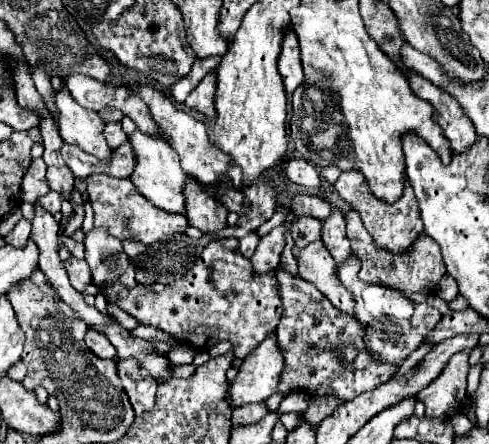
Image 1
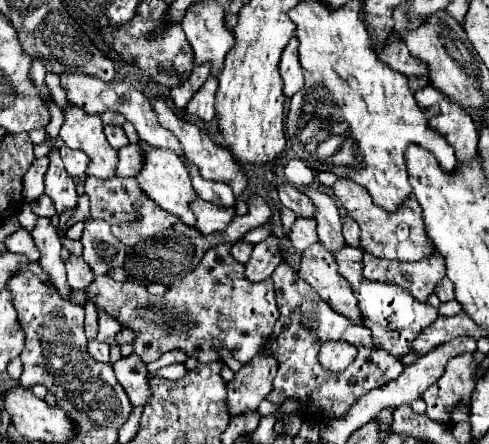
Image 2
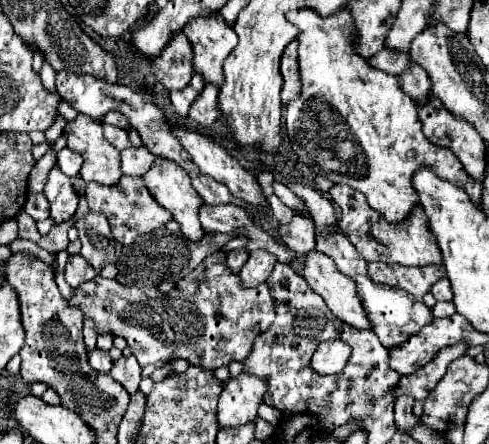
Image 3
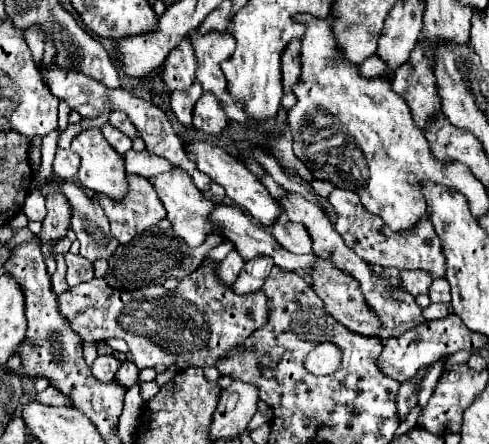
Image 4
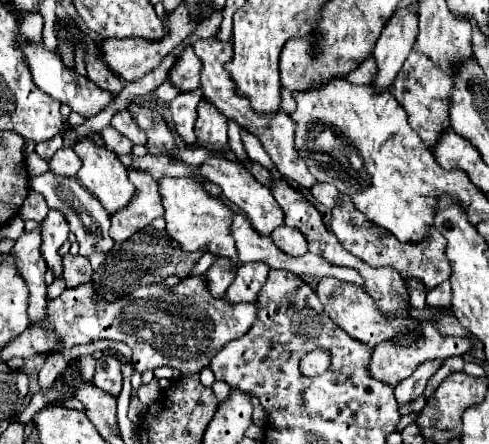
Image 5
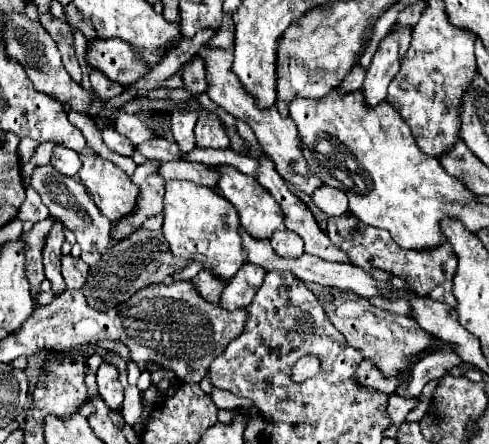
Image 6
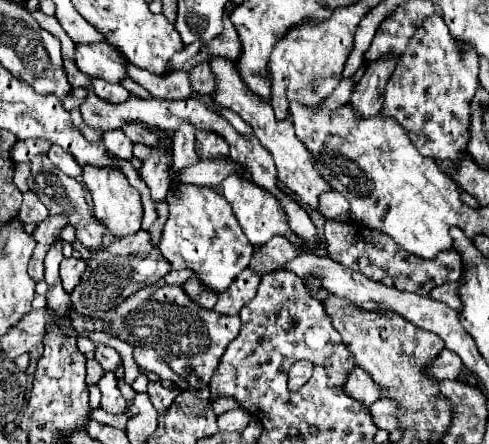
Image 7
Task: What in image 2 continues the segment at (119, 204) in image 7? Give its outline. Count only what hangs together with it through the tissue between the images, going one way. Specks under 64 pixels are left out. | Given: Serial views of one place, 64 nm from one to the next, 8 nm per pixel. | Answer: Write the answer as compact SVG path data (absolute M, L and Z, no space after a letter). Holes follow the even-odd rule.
M66 104L64 112L64 124L60 128L60 138L68 148L82 150L92 160L92 170L88 170L88 176L96 178L112 178L116 170L116 150L108 144L102 128L100 116L92 116L84 112L82 108L76 108L74 104Z

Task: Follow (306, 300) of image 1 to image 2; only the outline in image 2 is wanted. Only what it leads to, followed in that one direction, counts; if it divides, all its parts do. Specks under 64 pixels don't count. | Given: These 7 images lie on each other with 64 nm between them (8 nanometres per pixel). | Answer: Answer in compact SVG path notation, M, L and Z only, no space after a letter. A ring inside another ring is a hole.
M286 262L278 264L278 268L272 272L272 280L276 288L280 318L264 348L278 360L280 368L278 376L274 378L274 390L268 394L268 400L278 406L286 398L300 400L300 416L306 420L314 416L314 410L320 410L320 416L340 418L362 394L380 388L400 376L404 364L398 358L394 360L392 356L388 356L388 352L384 352L382 348L376 348L368 328L328 308L328 302L324 302L308 282L298 278L298 274ZM328 340L348 340L358 348L356 360L344 372L330 372L320 366L320 346Z

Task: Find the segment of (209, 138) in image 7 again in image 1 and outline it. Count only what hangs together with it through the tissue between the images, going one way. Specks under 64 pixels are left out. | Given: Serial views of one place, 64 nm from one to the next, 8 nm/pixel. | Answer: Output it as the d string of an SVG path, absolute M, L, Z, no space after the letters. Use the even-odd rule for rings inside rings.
M210 72L208 76L204 76L204 80L200 80L200 84L188 94L186 98L186 106L188 108L194 108L210 118L216 116L216 110L214 106L214 97L216 91L216 74L215 72Z

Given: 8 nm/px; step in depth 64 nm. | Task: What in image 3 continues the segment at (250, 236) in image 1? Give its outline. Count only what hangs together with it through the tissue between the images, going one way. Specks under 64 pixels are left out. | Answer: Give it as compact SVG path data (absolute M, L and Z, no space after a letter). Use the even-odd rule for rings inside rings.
M244 248L228 252L228 266L232 272L240 272L240 268L246 264L246 260L248 260L248 252L244 252Z

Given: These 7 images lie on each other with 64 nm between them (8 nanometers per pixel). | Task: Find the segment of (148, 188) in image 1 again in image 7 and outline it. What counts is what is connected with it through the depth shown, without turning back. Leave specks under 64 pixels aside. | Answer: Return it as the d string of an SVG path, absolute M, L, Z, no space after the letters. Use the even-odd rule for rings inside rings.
M194 184L170 186L166 202L170 214L160 240L160 250L166 260L174 270L192 268L200 282L214 292L226 290L232 280L250 264L254 250L254 246L248 244L244 232L240 232L240 224L236 224L230 204L214 188Z

